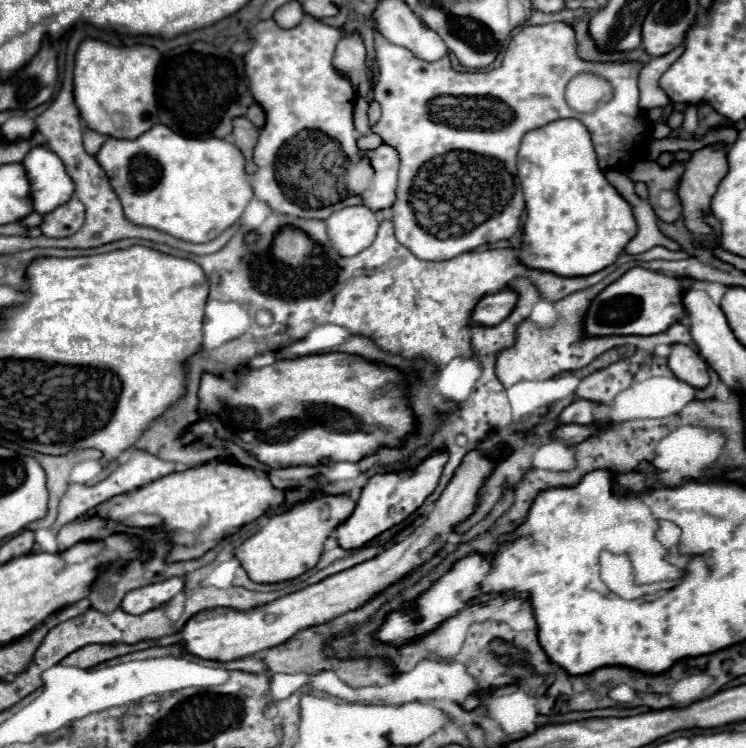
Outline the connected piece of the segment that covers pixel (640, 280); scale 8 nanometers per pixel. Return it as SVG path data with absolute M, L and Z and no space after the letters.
M634 267L626 271L620 279L616 279L612 285L608 285L590 305L584 321L584 331L590 337L598 335L656 335L666 331L670 325L684 319L688 313L684 313L684 303L680 301L680 293L684 293L686 285L682 277L672 277L656 271L648 271L642 267Z

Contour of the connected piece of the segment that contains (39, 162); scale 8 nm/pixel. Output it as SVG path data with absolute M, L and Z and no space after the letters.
M36 145L26 159L22 161L26 167L26 175L32 183L32 205L34 211L46 215L52 209L64 205L74 195L72 177L64 169L64 163L56 153L44 149L44 145Z

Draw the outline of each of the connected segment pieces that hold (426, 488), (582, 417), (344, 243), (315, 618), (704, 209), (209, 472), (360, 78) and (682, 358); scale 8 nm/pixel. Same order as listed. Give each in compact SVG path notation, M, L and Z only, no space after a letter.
M438 451L438 453L430 455L426 461L422 461L412 471L374 475L368 481L368 485L362 489L362 495L360 495L360 499L356 503L356 509L354 509L352 517L336 529L338 545L342 549L346 549L346 551L360 549L366 543L370 543L374 537L378 537L380 533L392 529L394 525L398 525L406 517L410 517L426 501L426 497L432 495L432 491L436 489L440 473L442 473L442 467L444 467L446 461L448 461L448 453Z
M576 399L560 413L560 421L562 423L580 423L580 425L592 423L594 421L592 405L598 405L598 403L588 401L588 399Z
M356 205L332 213L326 219L326 227L334 249L344 257L352 257L372 245L376 239L378 221L372 209L366 205Z
M472 449L462 459L454 477L442 491L440 499L434 505L434 511L430 511L426 519L418 527L412 529L410 535L406 535L404 539L398 539L394 545L390 545L376 557L352 569L346 569L342 573L336 573L332 577L326 577L320 583L308 585L306 589L288 593L276 599L274 603L260 605L244 613L232 611L226 607L196 613L182 629L184 647L192 655L198 655L202 659L214 659L214 661L242 659L258 651L286 643L292 635L296 635L302 629L328 623L348 611L364 607L372 597L376 597L378 593L386 591L390 585L408 577L412 571L416 571L420 565L430 561L446 545L446 539L454 533L454 529L476 511L476 505L480 501L480 485L484 485L484 481L488 479L488 473L496 469L496 461L500 461L500 457L490 457L490 453Z
M708 145L696 153L692 153L690 161L686 163L686 171L682 175L680 181L680 199L682 199L682 207L684 207L684 223L686 227L696 233L696 235L710 235L714 233L714 229L704 221L704 215L710 213L710 201L716 193L718 183L726 177L728 173L728 147L726 145Z
M208 461L138 487L122 501L102 509L102 513L130 527L164 525L172 539L168 561L186 561L198 559L222 539L234 535L242 525L280 505L284 505L284 491L276 489L266 473L236 463Z
M346 35L338 43L334 55L334 67L352 79L358 95L366 97L368 81L366 81L366 65L364 65L364 45L358 35Z
M672 345L668 367L676 377L680 377L680 381L688 381L688 385L696 389L704 389L710 383L706 361L700 357L698 351L694 351L688 345Z

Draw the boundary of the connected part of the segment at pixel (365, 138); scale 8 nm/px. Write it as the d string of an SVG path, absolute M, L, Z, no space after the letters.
M374 133L362 135L362 137L358 139L358 147L364 149L364 151L368 151L368 149L376 149L380 143L382 143L382 137L380 137L380 135L374 135Z

